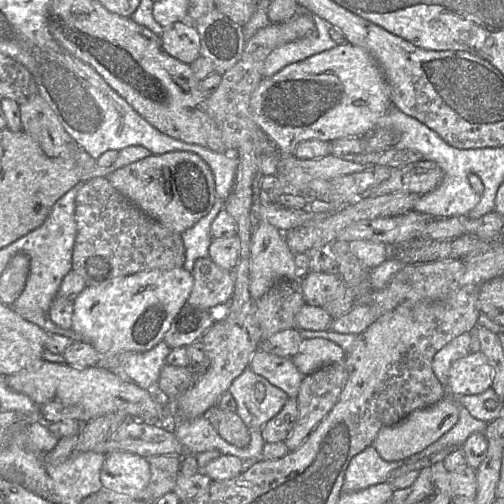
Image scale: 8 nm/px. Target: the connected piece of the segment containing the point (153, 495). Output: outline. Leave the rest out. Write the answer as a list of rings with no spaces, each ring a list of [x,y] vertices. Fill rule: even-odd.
[[[160,455],[147,458],[151,477],[141,499],[155,502],[166,493],[173,491],[181,469],[182,456]]]

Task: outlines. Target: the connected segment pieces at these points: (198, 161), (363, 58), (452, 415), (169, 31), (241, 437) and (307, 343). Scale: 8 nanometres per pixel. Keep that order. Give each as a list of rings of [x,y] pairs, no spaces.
[[[189,151],[151,155],[115,170],[106,178],[147,215],[179,234],[205,217],[216,201],[215,180],[210,167],[199,155]]]
[[[348,42],[292,63],[263,78],[250,98],[253,120],[275,142],[282,155],[294,155],[298,144],[310,139],[332,142],[363,136],[374,130],[392,107],[389,86],[377,61],[362,47]]]
[[[445,396],[440,401],[427,408],[411,413],[401,422],[382,428],[377,434],[373,446],[387,462],[408,459],[423,451],[448,432],[458,421],[460,407],[452,397]]]
[[[178,21],[164,29],[160,36],[167,54],[185,64],[193,63],[201,56],[201,42],[195,24]]]
[[[215,405],[209,408],[204,416],[228,443],[239,448],[249,445],[250,429],[236,412],[223,411]]]
[[[321,338],[304,339],[292,361],[304,376],[345,360],[346,352],[337,344]]]

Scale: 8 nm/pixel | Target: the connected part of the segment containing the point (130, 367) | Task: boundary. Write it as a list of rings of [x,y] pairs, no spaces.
[[[163,341],[146,352],[125,352],[115,359],[115,371],[147,391],[154,391],[171,348]]]

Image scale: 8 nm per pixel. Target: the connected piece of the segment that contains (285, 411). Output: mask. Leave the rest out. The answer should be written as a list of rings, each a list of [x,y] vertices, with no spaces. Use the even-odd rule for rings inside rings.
[[[289,398],[283,409],[262,428],[265,443],[284,442],[293,431],[299,418],[296,398]]]

